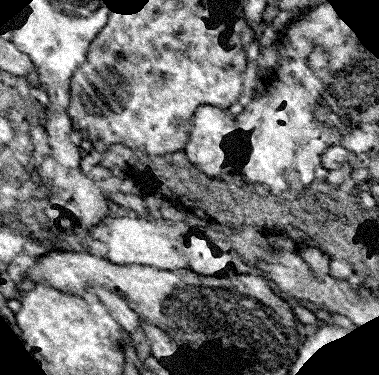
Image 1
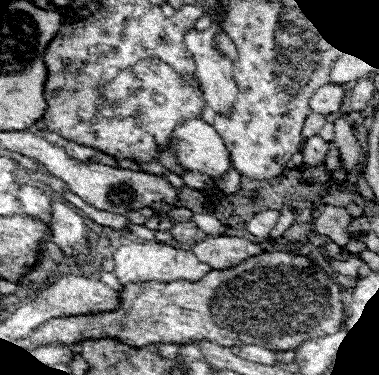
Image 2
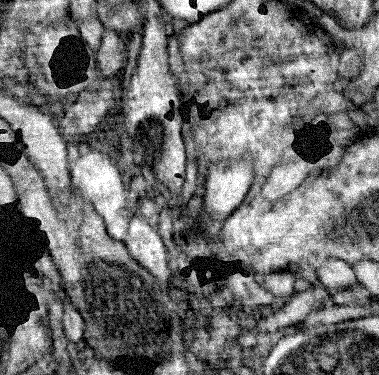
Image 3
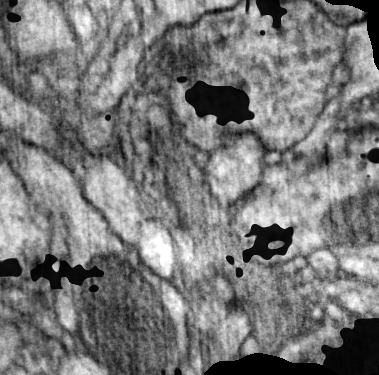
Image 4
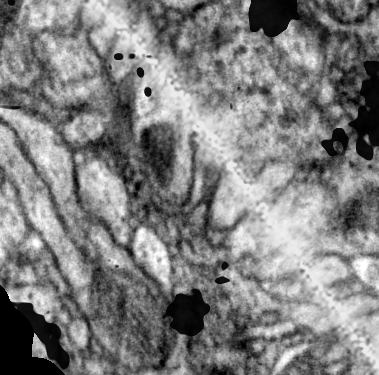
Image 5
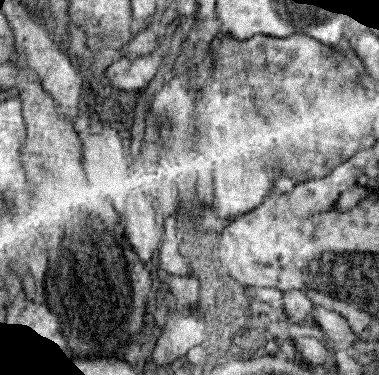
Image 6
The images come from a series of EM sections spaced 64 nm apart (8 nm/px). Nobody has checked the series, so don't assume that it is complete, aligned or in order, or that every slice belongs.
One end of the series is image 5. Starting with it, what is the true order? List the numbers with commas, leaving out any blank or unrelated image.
5, 3, 2, 6, 4, 1

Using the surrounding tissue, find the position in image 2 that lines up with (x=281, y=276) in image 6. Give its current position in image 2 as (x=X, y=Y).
(x=290, y=115)

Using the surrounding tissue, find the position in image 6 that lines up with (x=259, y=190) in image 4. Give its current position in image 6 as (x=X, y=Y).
(x=261, y=211)

